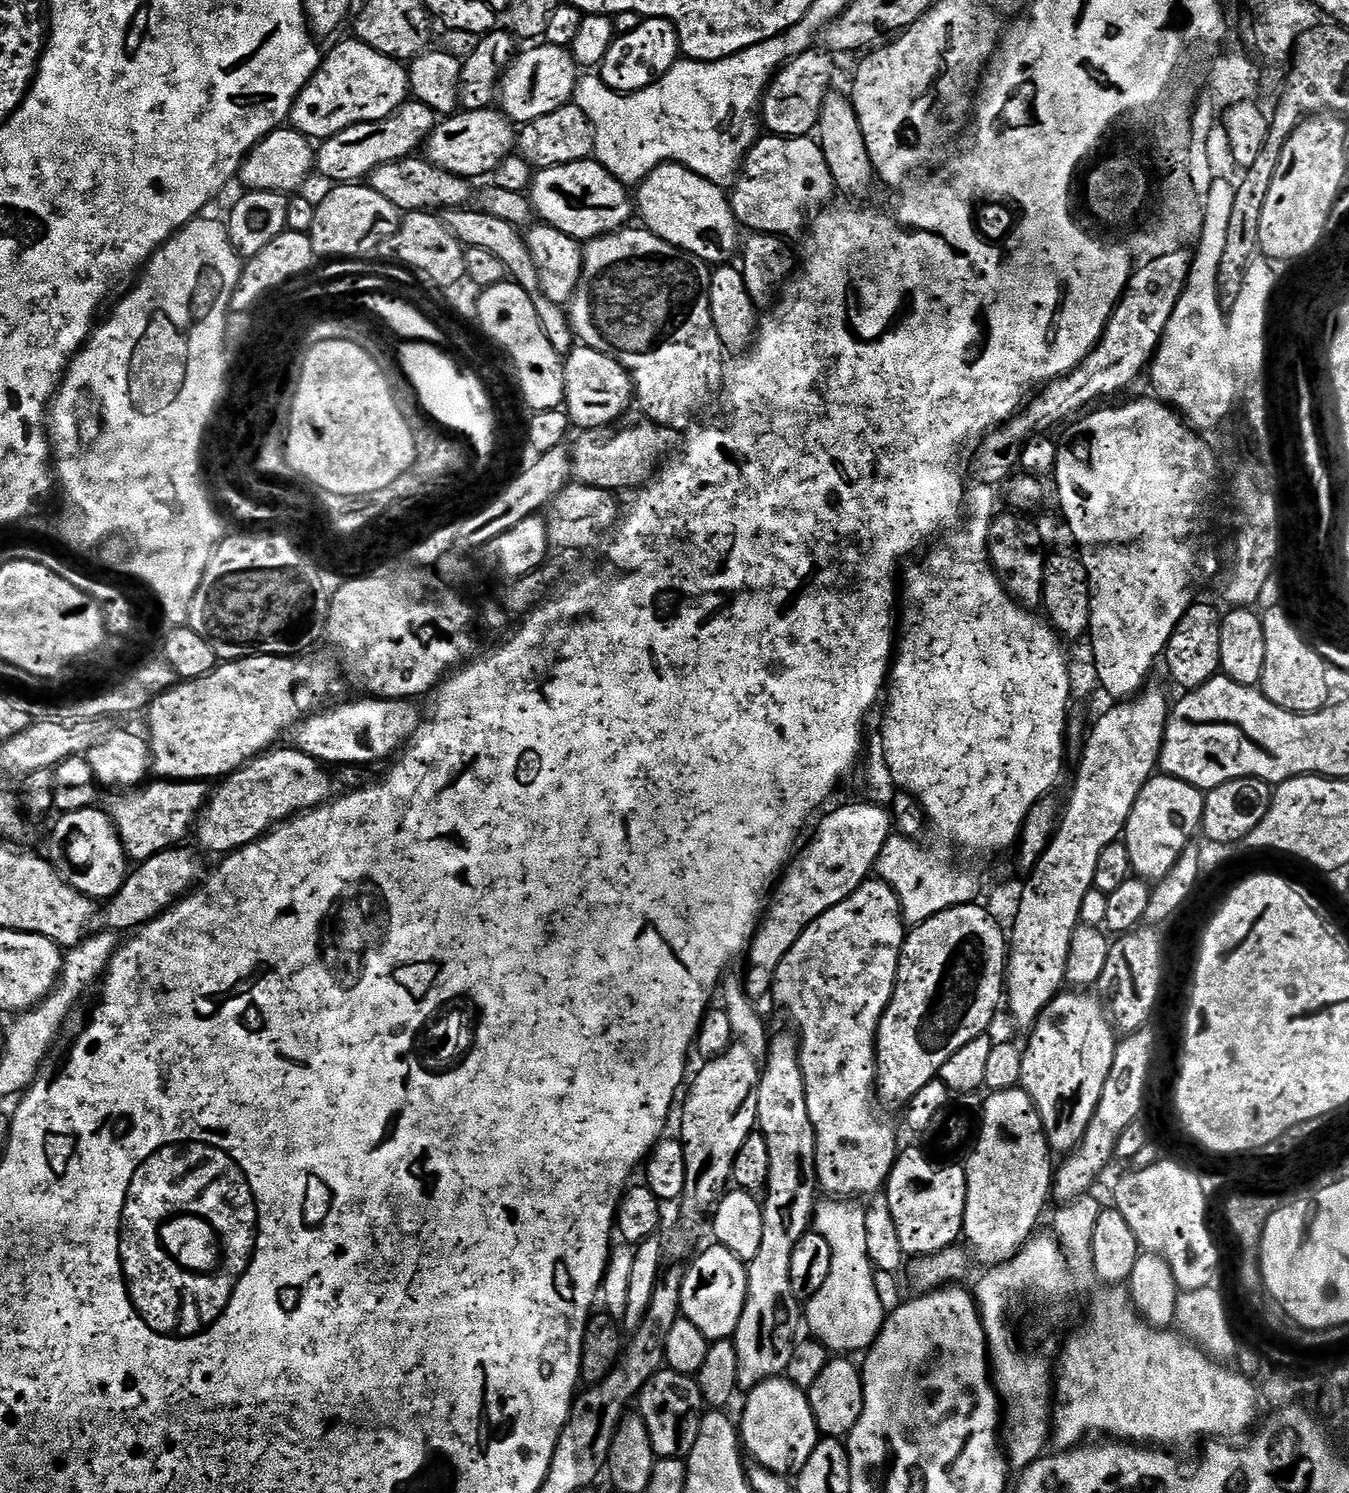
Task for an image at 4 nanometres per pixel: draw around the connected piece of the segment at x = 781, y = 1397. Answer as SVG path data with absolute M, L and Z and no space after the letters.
M764 1378L753 1383L753 1388L748 1392L748 1401L744 1404L744 1413L738 1417L739 1439L743 1451L749 1456L752 1455L764 1468L772 1472L788 1472L799 1470L803 1462L798 1462L792 1454L792 1448L786 1440L786 1424L788 1424L788 1412L794 1406L794 1400L809 1400L802 1398L805 1389L798 1387L787 1378Z

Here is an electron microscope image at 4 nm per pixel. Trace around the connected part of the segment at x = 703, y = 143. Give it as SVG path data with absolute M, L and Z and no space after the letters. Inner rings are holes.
M679 59L670 71L652 85L629 94L603 85L596 87L592 102L584 106L596 128L596 152L593 159L624 184L645 181L642 179L663 161L674 160L674 163L698 174L702 168L715 168L717 163L713 162L713 150L710 150L712 130L706 130L708 122L705 122L710 118L708 103L718 100L720 106L720 100L725 97L723 85L730 82L725 81L726 60L705 61ZM698 122L702 124L700 132Z

